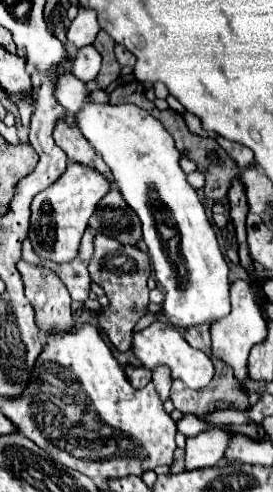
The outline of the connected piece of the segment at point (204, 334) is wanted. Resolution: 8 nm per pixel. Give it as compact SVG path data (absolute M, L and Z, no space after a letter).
M209 325L201 327L189 327L185 331L185 339L191 347L201 349L203 353L211 353L211 335L209 335Z

